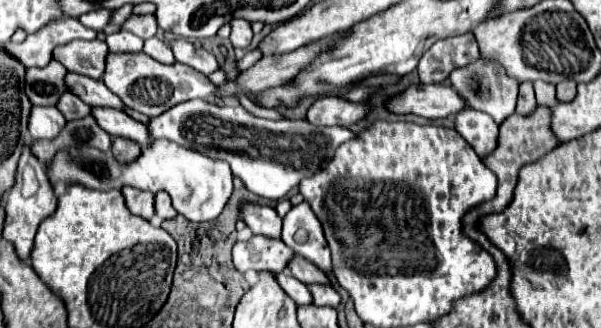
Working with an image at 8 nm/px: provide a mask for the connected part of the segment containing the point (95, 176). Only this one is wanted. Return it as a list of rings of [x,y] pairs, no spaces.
[[[153,140],[153,144],[149,148],[143,148],[141,156],[131,164],[121,164],[113,158],[111,152],[101,152],[97,148],[65,148],[65,152],[57,152],[53,160],[49,160],[45,172],[51,184],[77,182],[99,190],[133,186],[149,190],[153,194],[165,190],[169,192],[175,210],[191,222],[215,220],[223,212],[234,190],[229,164],[225,164],[223,160],[213,160],[201,152],[193,152],[189,148],[181,148],[171,140]]]

